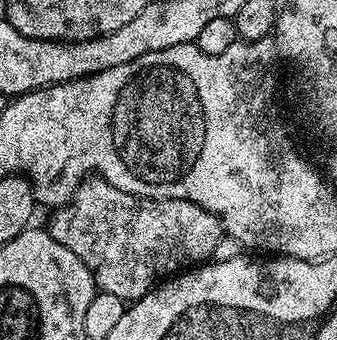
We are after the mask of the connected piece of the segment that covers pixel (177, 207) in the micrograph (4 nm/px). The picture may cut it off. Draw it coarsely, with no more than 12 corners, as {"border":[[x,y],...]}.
{"border":[[85,178],[46,223],[125,304],[226,234],[190,200]]}

